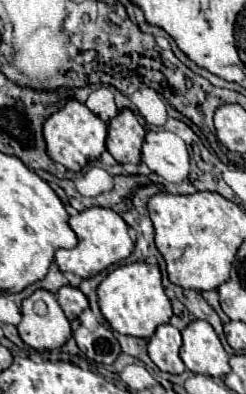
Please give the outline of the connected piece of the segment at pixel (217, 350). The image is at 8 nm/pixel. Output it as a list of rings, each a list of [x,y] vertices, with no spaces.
[[[192,320],[182,330],[180,358],[190,372],[208,376],[226,376],[230,372],[228,354],[220,344],[218,334],[206,320]]]

